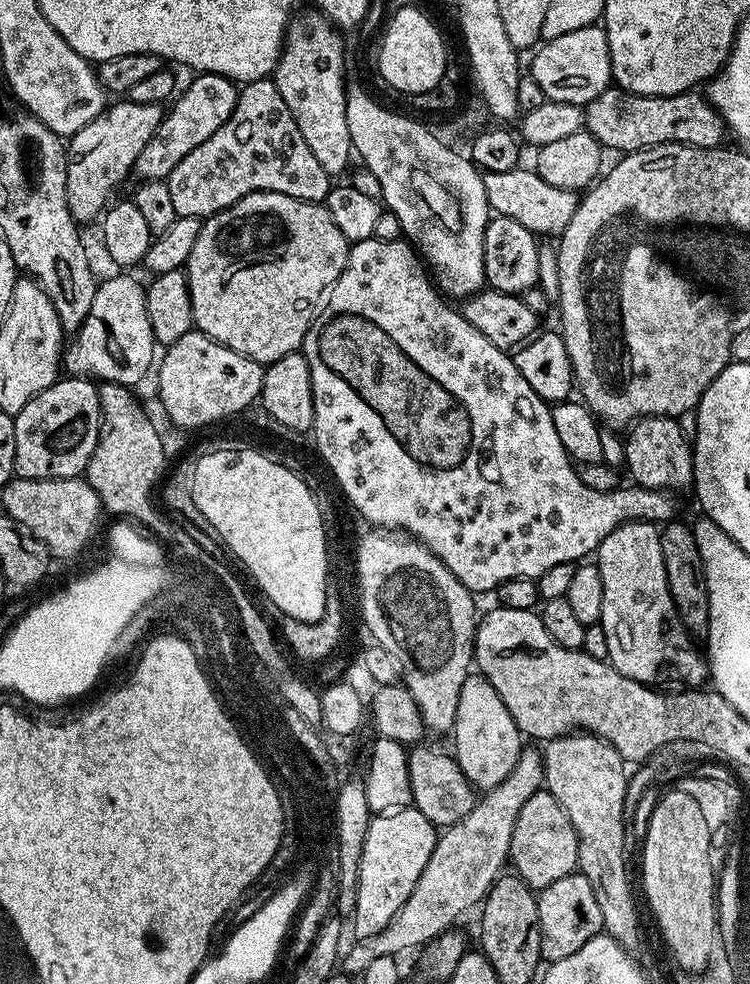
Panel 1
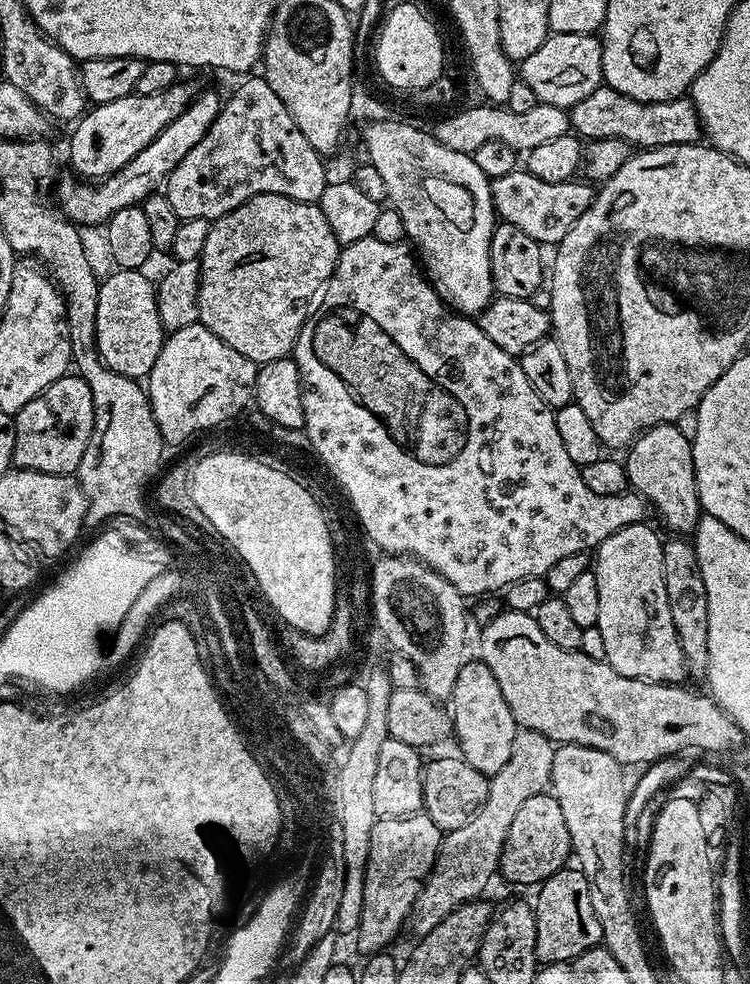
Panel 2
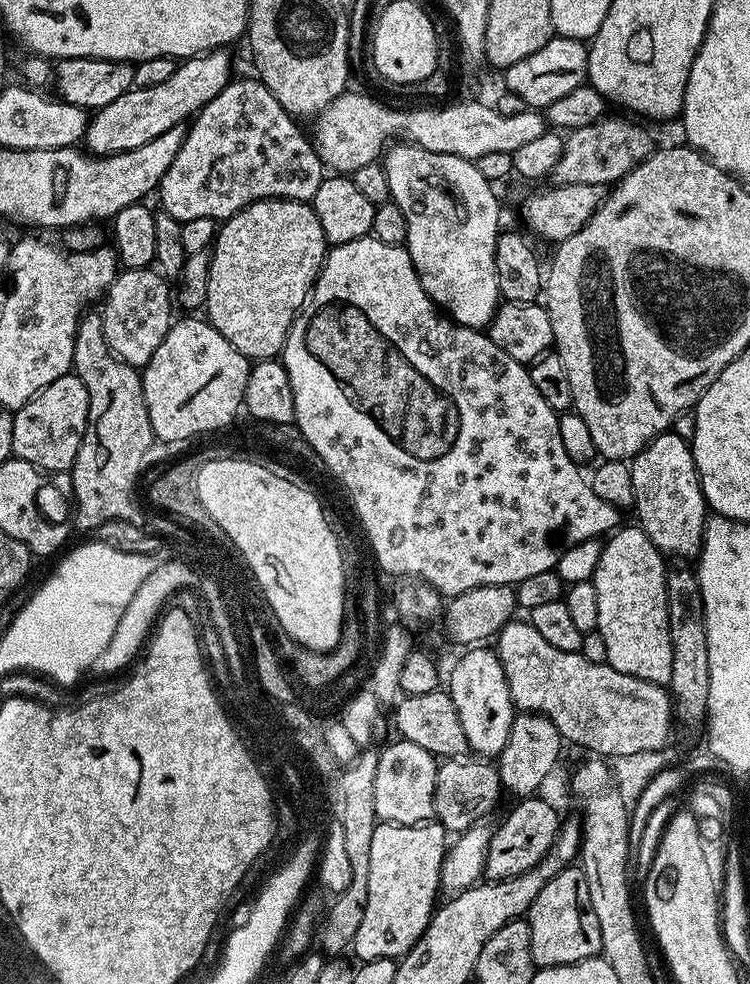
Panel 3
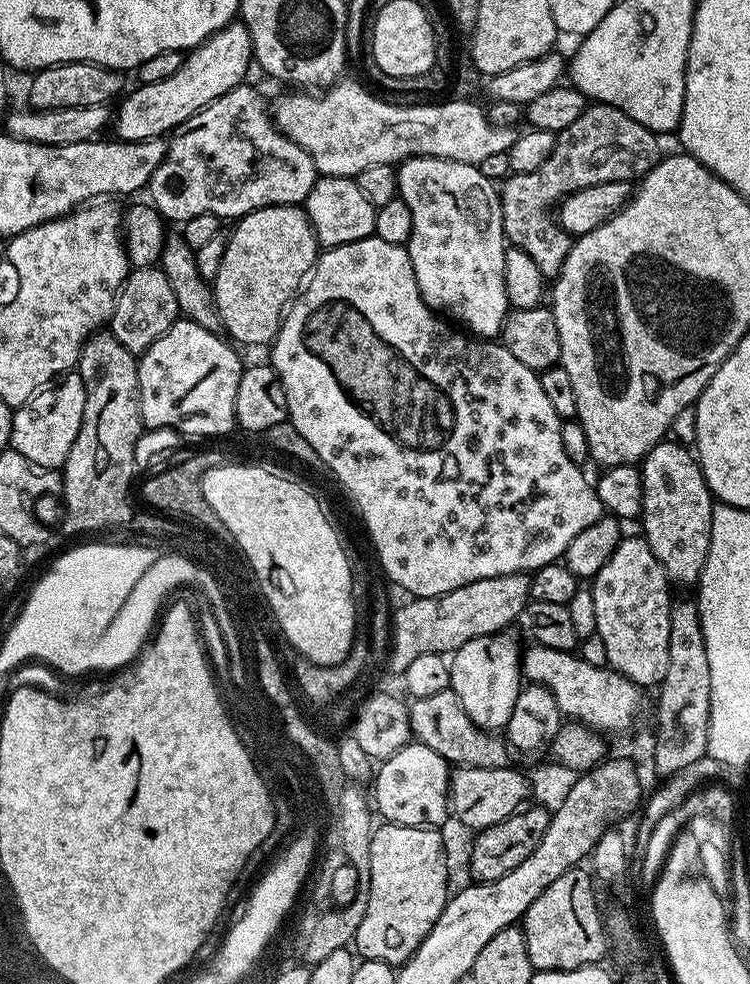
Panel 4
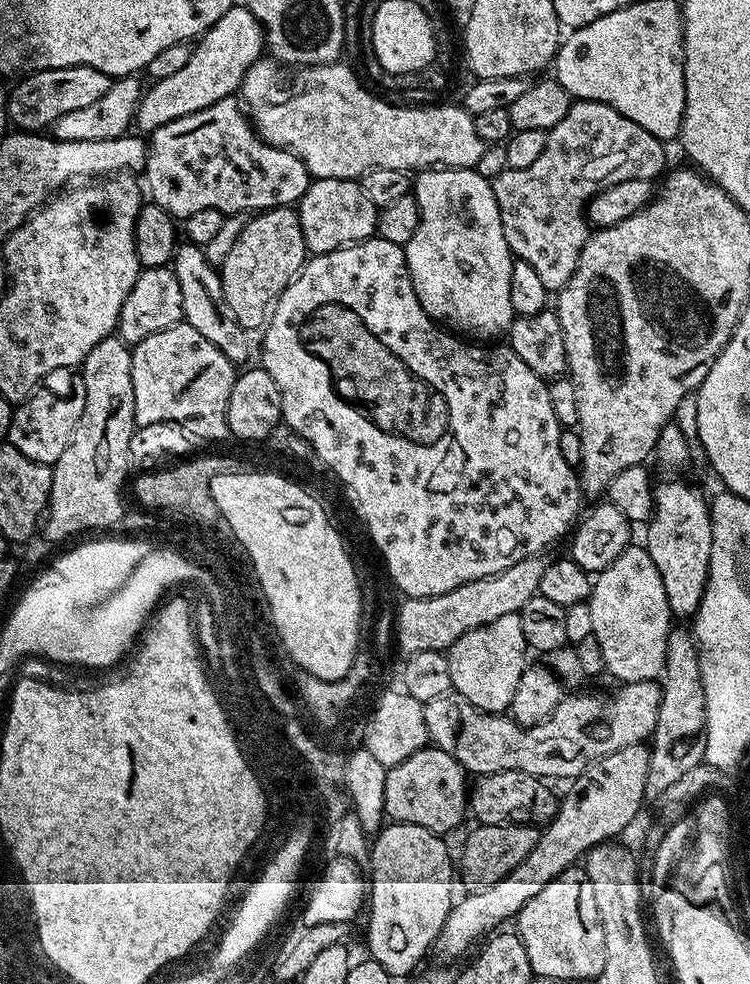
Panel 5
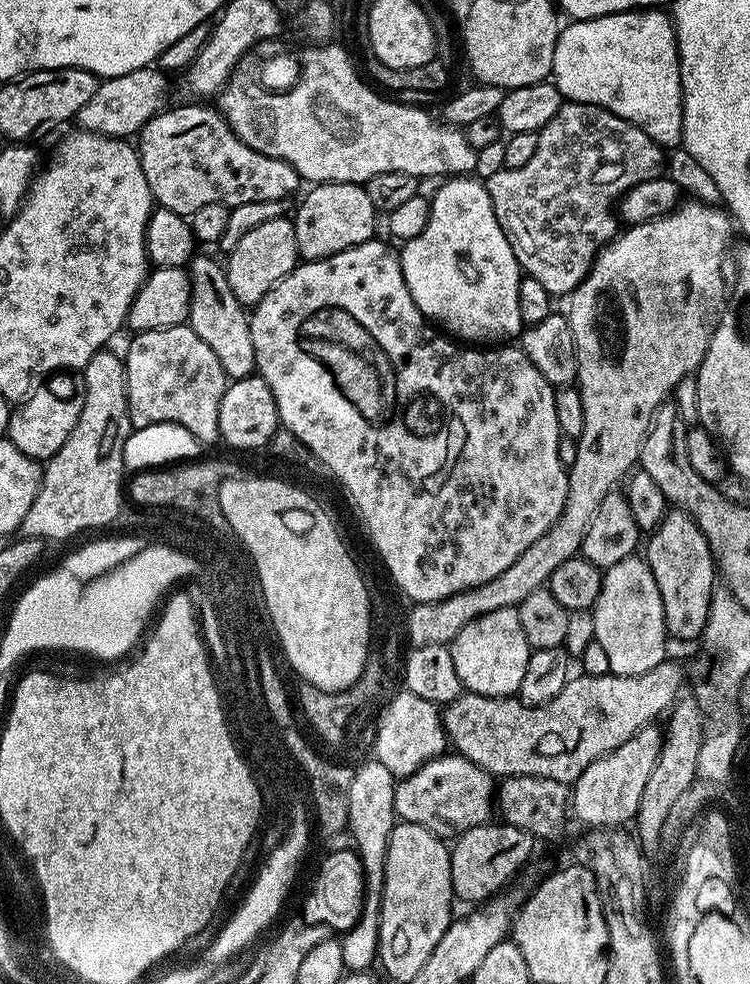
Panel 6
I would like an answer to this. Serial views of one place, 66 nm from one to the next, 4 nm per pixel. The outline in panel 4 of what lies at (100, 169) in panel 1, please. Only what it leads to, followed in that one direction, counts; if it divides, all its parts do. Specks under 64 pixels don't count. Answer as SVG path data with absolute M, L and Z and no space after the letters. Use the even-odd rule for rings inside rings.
M243 22L227 24L209 40L191 49L185 55L182 66L178 66L170 78L165 78L163 82L140 84L132 93L129 91L119 101L120 109L114 112L115 135L121 140L158 140L167 137L182 122L210 106L210 102L245 83L247 76L244 75L253 64L252 39L247 26Z

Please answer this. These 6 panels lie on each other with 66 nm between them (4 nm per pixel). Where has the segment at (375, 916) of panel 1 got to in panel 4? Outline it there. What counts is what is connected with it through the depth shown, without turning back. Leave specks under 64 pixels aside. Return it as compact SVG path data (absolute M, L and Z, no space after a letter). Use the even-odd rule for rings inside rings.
M387 822L381 825L373 831L370 842L370 902L366 902L366 915L358 925L354 948L365 960L399 966L415 954L448 905L448 860L444 857L444 840L435 827L415 828Z

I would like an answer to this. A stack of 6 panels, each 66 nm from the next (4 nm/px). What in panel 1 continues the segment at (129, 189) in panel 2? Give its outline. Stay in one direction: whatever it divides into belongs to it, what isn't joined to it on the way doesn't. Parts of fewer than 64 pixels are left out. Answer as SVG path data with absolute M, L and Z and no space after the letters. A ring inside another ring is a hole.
M206 72L195 77L196 81L185 90L181 91L175 97L176 105L165 111L164 121L158 126L158 130L146 142L146 150L138 154L136 159L135 175L140 175L141 181L145 180L163 180L167 181L168 176L190 154L190 150L198 150L222 122L230 116L238 95L238 88L233 81L225 76L216 76L213 72ZM181 95L181 96L180 96ZM180 96L180 97L179 97Z

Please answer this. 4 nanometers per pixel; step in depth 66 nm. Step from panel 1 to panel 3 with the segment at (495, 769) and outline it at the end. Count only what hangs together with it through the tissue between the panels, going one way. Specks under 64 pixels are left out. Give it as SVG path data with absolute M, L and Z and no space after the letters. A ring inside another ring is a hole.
M472 646L465 652L468 653L457 662L452 677L449 680L447 677L446 691L454 702L454 710L458 710L458 722L462 722L469 749L477 757L496 758L506 746L514 715L506 674L502 670L499 656L491 647Z

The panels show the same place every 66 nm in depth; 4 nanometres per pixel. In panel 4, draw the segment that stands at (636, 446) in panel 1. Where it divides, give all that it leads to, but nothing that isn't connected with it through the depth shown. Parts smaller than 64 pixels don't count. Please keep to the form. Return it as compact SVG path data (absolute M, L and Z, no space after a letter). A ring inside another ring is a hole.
M665 438L644 455L639 465L642 478L642 510L644 541L654 550L654 558L673 585L695 585L704 568L710 546L710 526L714 497L700 469L700 461L685 445Z

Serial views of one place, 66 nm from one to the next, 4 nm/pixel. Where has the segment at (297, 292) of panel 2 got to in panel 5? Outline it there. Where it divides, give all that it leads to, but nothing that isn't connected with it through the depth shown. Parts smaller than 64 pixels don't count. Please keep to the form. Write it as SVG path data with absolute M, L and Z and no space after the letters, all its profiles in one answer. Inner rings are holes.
M295 207L269 208L253 215L245 223L242 234L238 234L238 242L230 246L230 254L226 254L223 264L218 268L226 303L245 330L265 327L270 309L282 290L286 290L289 282L300 273L309 256Z

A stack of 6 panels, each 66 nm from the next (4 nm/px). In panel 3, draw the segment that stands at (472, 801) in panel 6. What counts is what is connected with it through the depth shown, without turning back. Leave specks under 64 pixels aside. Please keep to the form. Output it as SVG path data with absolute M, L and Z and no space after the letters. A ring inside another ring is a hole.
M393 739L393 744L379 749L378 770L374 774L374 810L377 821L385 824L422 824L436 815L434 790L436 789L437 757L414 746L414 742Z

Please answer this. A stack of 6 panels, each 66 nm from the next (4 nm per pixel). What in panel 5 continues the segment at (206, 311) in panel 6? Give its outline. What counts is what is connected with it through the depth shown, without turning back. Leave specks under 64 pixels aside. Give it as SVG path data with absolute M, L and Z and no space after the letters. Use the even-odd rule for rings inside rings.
M181 243L170 261L170 267L182 290L184 320L187 324L194 326L194 330L198 330L202 338L214 342L214 346L218 346L218 350L222 350L222 354L226 354L226 358L230 358L232 364L247 365L249 333L234 318L234 312L227 305L217 265L209 262L203 247L198 244Z

